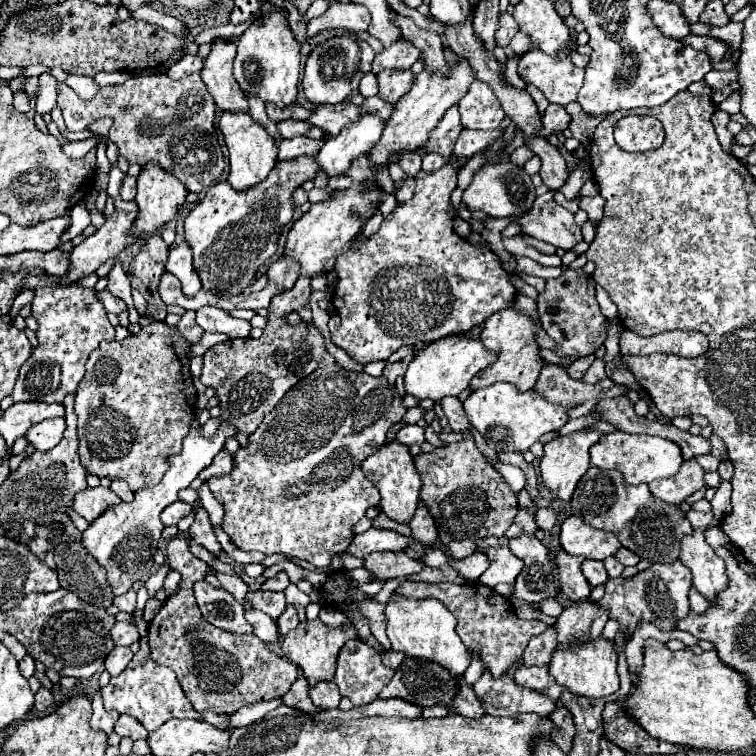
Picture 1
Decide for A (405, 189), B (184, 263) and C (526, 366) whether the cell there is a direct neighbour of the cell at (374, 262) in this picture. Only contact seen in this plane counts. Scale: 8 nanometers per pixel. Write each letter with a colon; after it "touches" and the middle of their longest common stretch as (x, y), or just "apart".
A: touches (412, 195)
B: apart
C: touches (495, 313)

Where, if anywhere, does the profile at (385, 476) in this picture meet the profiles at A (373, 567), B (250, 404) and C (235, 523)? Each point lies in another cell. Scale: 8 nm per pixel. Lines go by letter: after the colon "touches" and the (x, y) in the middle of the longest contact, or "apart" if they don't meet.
A: apart
B: apart
C: touches (370, 479)

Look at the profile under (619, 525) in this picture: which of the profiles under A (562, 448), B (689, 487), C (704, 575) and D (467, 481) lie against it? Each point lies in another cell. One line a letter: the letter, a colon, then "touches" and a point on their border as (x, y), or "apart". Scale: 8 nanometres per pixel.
A: touches (577, 484)
B: touches (661, 499)
C: touches (680, 542)
D: apart

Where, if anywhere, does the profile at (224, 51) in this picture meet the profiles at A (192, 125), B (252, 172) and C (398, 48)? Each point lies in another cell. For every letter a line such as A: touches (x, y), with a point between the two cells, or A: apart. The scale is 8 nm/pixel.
A: touches (204, 83)
B: touches (234, 112)
C: apart

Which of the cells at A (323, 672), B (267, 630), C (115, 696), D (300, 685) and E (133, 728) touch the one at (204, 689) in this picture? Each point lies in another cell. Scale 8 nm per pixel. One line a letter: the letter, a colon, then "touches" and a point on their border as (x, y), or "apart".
A: touches (293, 663)
B: touches (259, 638)
C: touches (172, 670)
D: touches (291, 686)
E: apart

